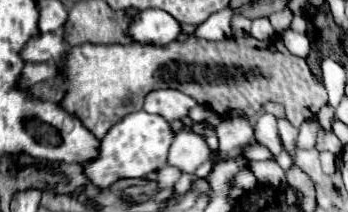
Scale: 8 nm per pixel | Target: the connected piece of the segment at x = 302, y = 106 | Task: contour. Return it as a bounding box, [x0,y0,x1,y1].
[56,37,328,139]

